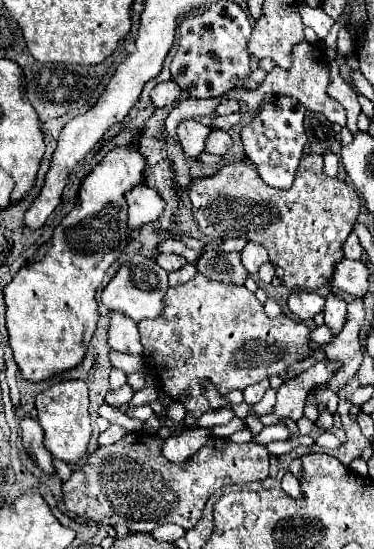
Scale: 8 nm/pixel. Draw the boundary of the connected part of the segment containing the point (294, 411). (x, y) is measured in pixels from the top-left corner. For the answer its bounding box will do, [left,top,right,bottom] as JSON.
[268,361,336,426]

